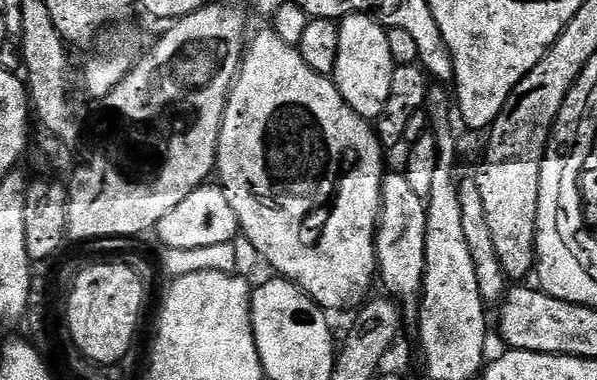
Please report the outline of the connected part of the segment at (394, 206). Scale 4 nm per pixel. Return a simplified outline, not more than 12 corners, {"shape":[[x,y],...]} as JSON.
{"shape":[[402,171],[381,186],[377,276],[404,309],[427,273],[427,205]]}

